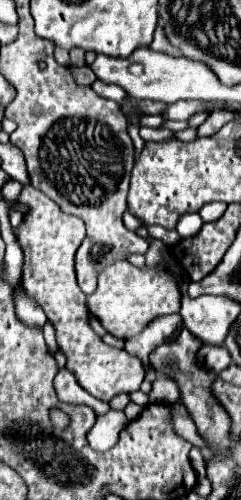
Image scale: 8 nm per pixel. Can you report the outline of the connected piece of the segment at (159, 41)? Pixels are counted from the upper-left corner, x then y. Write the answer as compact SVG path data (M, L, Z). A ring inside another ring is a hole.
M157 26L157 30L155 30L155 38L153 38L153 42L149 44L149 50L165 52L165 54L169 54L169 56L181 56L181 52L179 52L175 46L171 46L171 42L167 40L167 36L163 36L163 34L165 34L163 28Z

